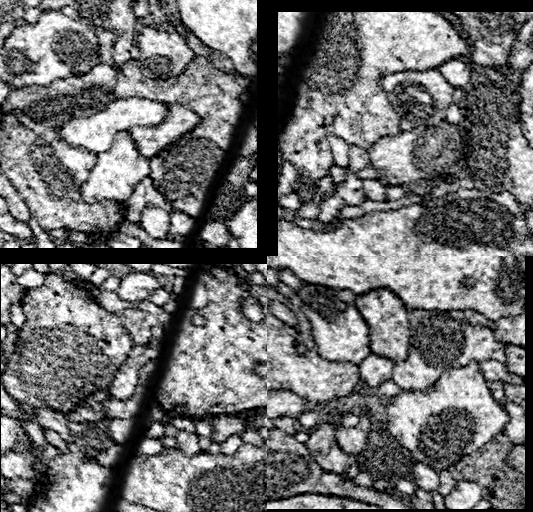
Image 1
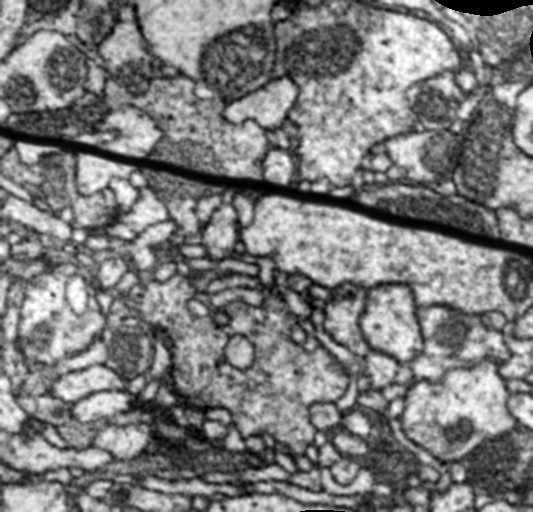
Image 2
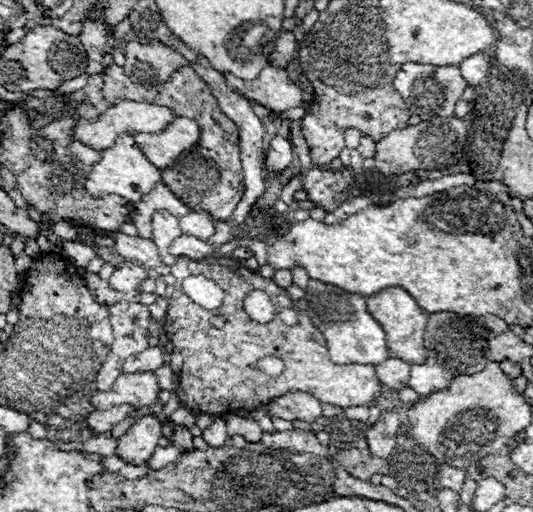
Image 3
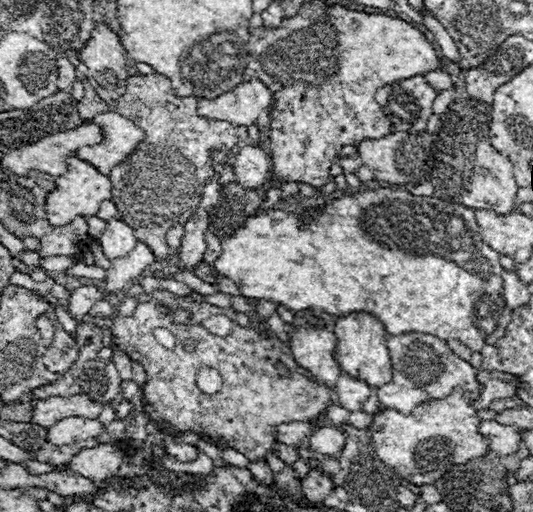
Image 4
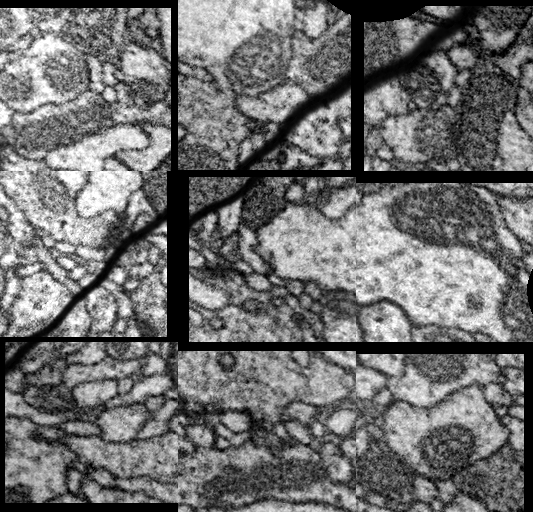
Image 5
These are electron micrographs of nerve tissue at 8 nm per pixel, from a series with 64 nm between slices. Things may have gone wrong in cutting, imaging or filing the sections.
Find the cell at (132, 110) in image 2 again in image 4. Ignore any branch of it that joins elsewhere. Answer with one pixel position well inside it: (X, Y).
(123, 137)

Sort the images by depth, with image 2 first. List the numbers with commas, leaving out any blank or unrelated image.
2, 4, 5, 1, 3

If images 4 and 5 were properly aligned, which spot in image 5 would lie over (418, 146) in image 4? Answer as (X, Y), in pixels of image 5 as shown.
(442, 121)

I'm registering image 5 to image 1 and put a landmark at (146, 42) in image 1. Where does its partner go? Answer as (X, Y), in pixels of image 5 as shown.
(132, 68)

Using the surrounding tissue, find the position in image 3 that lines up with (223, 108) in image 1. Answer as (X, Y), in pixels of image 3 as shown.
(209, 109)

